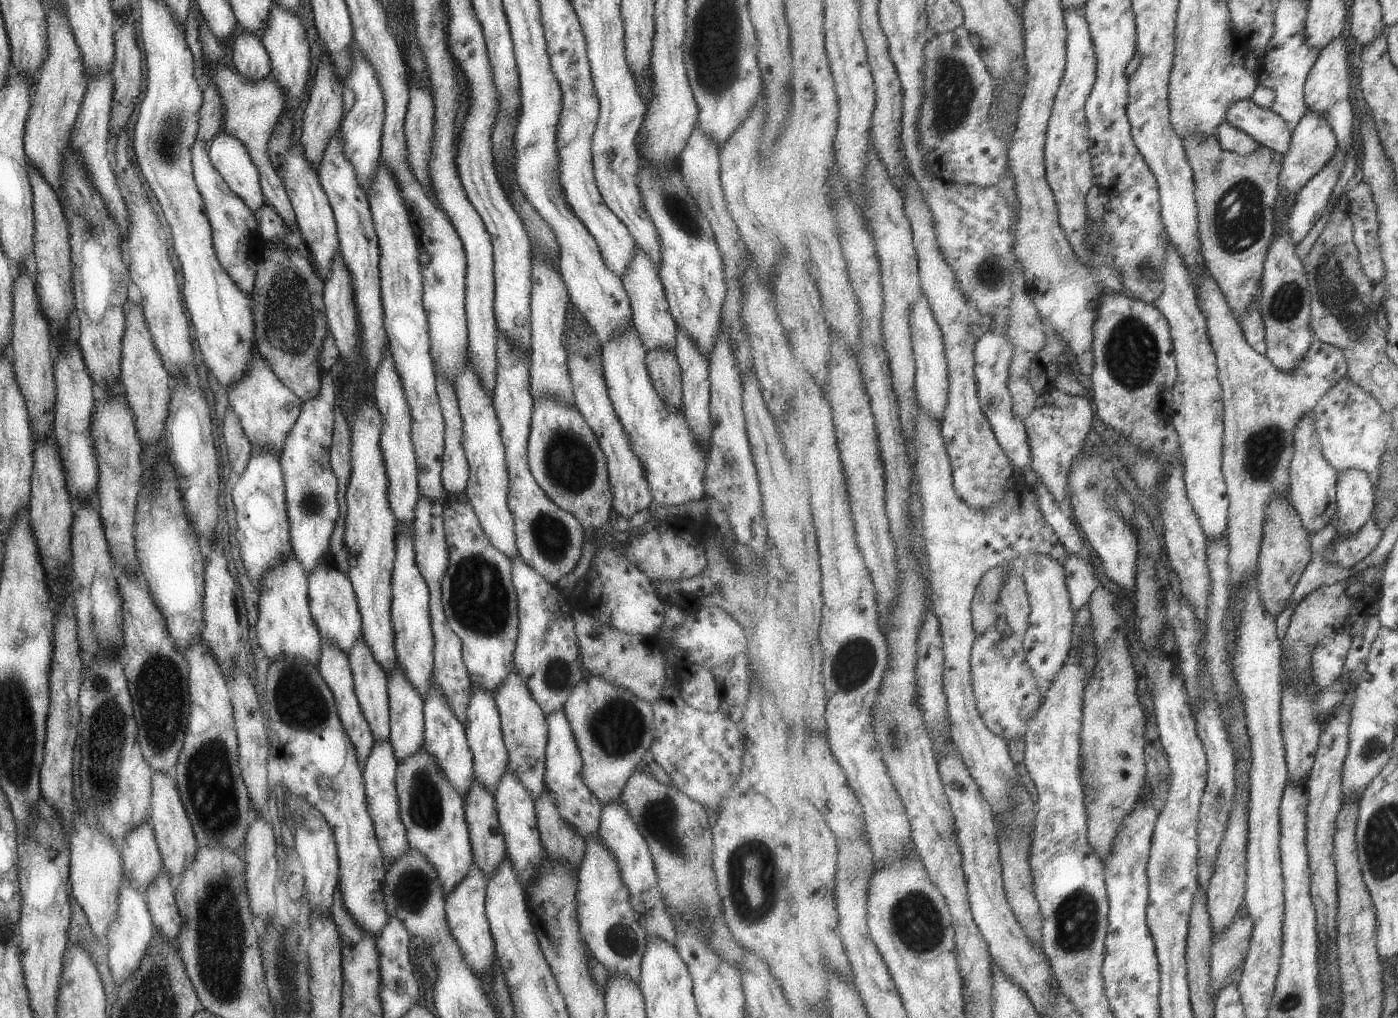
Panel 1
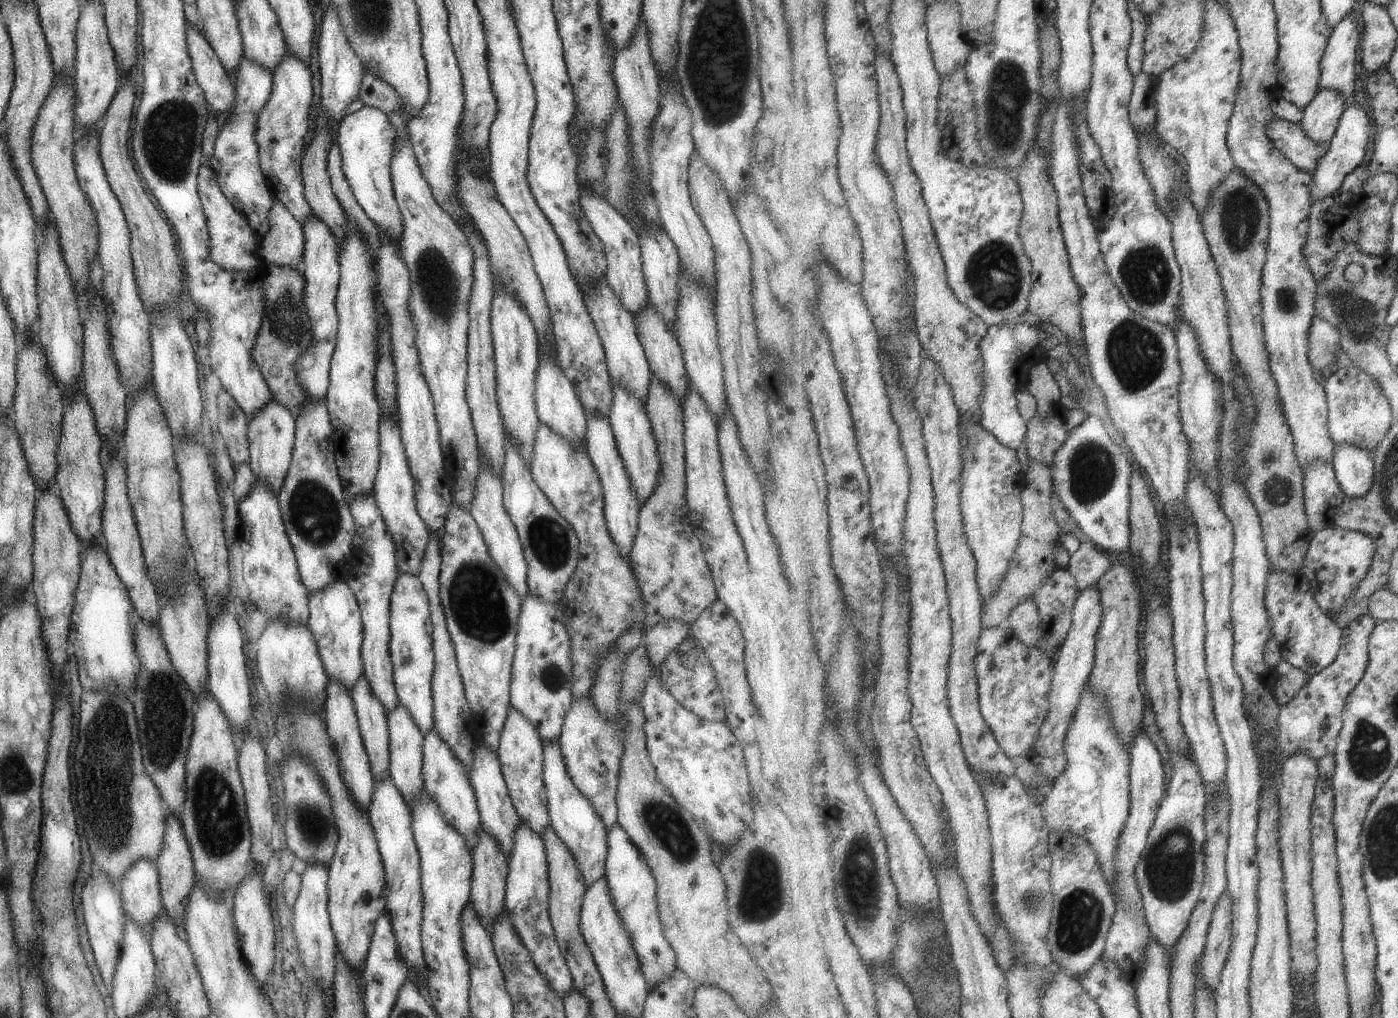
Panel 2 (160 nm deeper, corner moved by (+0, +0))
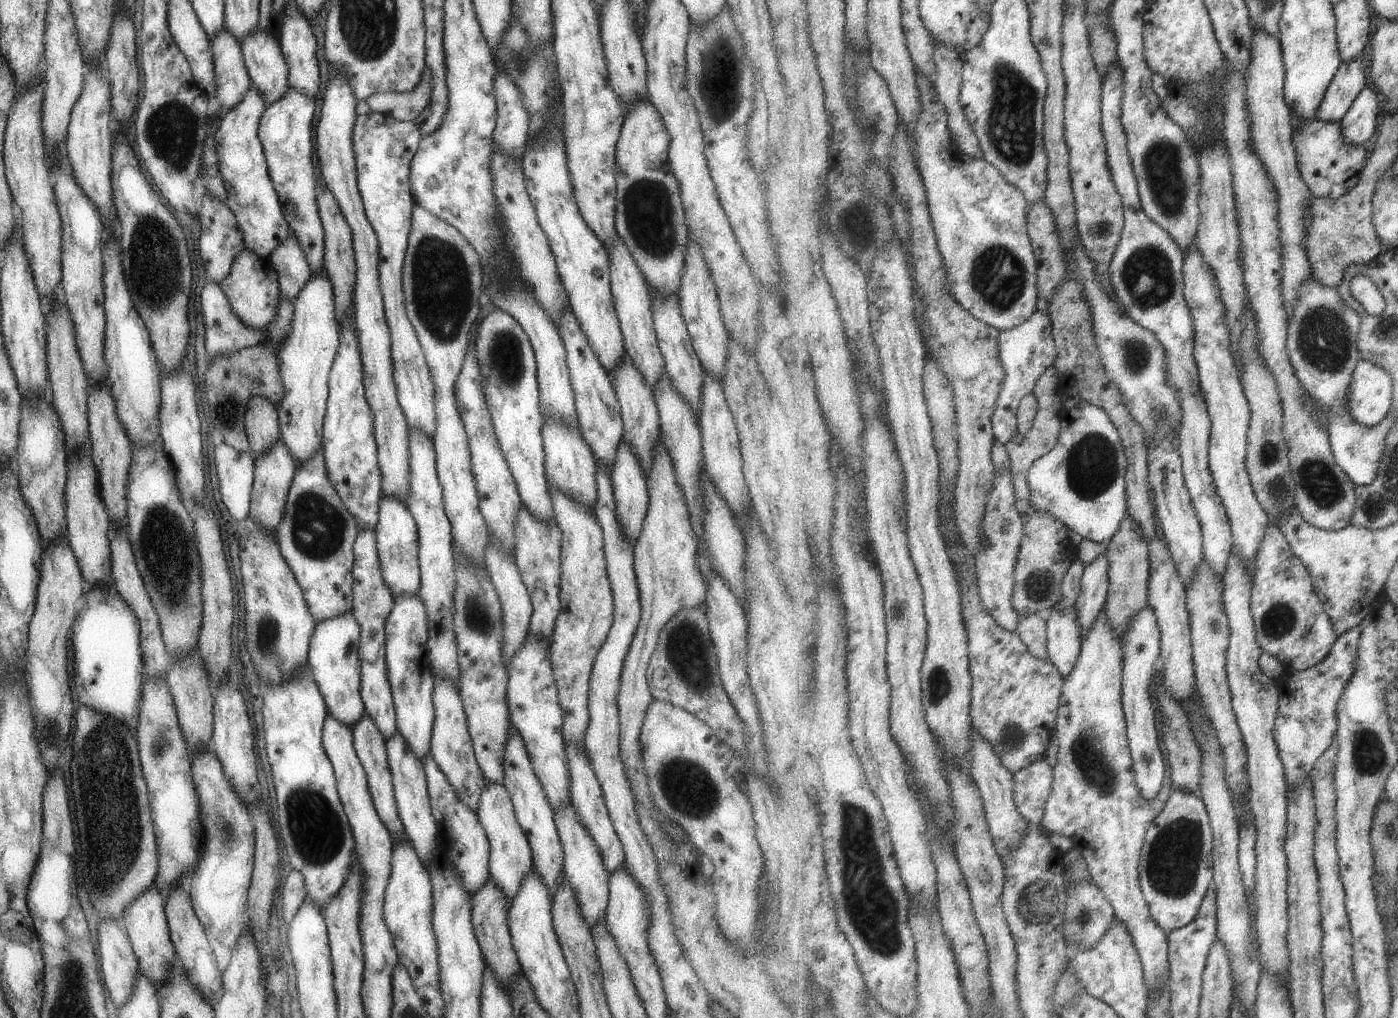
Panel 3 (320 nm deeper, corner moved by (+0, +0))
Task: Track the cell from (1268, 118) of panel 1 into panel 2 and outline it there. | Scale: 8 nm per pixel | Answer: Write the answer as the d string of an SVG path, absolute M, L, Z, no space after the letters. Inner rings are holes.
M1274 119L1268 126L1268 135L1289 160L1303 172L1313 174L1320 160L1329 152L1331 142L1315 142L1304 131L1301 123Z

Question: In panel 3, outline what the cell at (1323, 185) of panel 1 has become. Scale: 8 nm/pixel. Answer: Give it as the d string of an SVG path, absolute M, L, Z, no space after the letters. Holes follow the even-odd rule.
M1365 87L1361 91L1351 110L1341 120L1346 143L1349 143L1350 146L1362 147L1375 136L1379 107L1382 106L1382 97L1373 92L1371 88Z

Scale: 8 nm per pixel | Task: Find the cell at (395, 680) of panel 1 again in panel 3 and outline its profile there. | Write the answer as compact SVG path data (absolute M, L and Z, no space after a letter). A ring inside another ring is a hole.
M399 732L385 740L386 757L392 778L396 809L409 844L417 853L421 864L426 867L434 860L434 852L440 844L436 838L437 827L431 814L422 762L410 751L405 739Z

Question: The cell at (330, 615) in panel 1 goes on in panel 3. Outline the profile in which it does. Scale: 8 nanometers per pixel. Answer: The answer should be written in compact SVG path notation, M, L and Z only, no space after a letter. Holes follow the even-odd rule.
M352 611L320 621L313 627L306 658L308 671L323 697L327 715L351 728L365 714L360 697L359 637L360 628Z

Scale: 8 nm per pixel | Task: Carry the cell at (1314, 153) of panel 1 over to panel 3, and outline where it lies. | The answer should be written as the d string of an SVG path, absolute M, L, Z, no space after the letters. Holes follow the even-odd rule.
M1364 54L1351 62L1341 63L1340 70L1337 71L1326 97L1322 100L1317 119L1326 123L1341 121L1351 110L1353 103L1367 86L1365 70L1369 68L1363 64L1363 56Z

